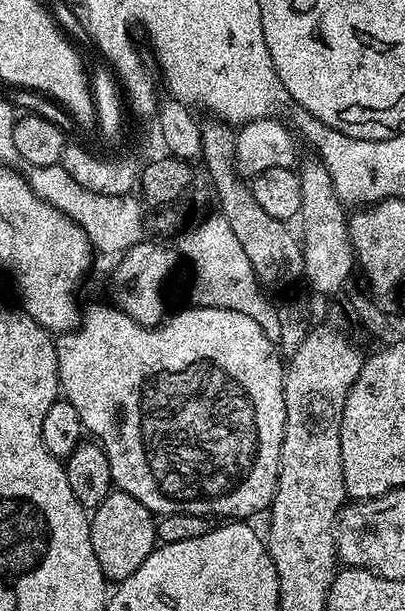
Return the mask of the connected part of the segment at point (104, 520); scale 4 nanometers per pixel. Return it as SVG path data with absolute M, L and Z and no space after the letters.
M114 489L92 511L89 523L91 532L91 548L95 548L95 560L99 560L99 568L103 568L106 579L110 583L122 582L158 545L157 522L152 512L135 496Z

